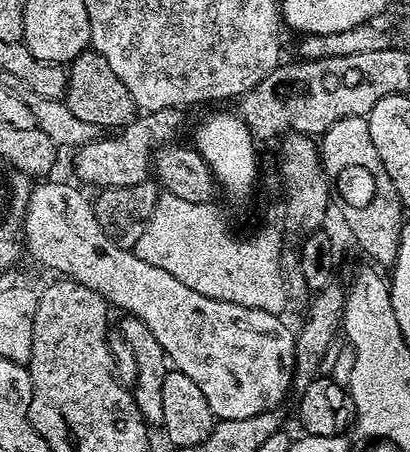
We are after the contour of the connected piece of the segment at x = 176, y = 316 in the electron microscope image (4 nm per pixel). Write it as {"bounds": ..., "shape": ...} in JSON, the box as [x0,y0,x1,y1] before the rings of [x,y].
{"bounds":[23,181,295,419],"shape":[[[41,181],[34,186],[27,201],[23,228],[23,247],[27,255],[35,262],[58,271],[58,276],[74,279],[79,285],[99,293],[110,308],[117,310],[118,307],[125,311],[121,313],[128,313],[132,318],[143,321],[143,325],[155,333],[159,345],[163,345],[166,360],[176,370],[187,373],[187,377],[191,377],[191,381],[203,389],[203,397],[207,397],[207,405],[211,405],[217,419],[255,417],[282,406],[280,403],[284,401],[285,394],[290,394],[293,386],[295,331],[284,323],[281,315],[195,293],[195,289],[171,277],[167,269],[159,269],[140,259],[136,250],[115,245],[115,241],[111,241],[111,237],[99,229],[93,199],[85,196],[80,186],[77,188],[69,183],[45,182],[49,181]]]}

